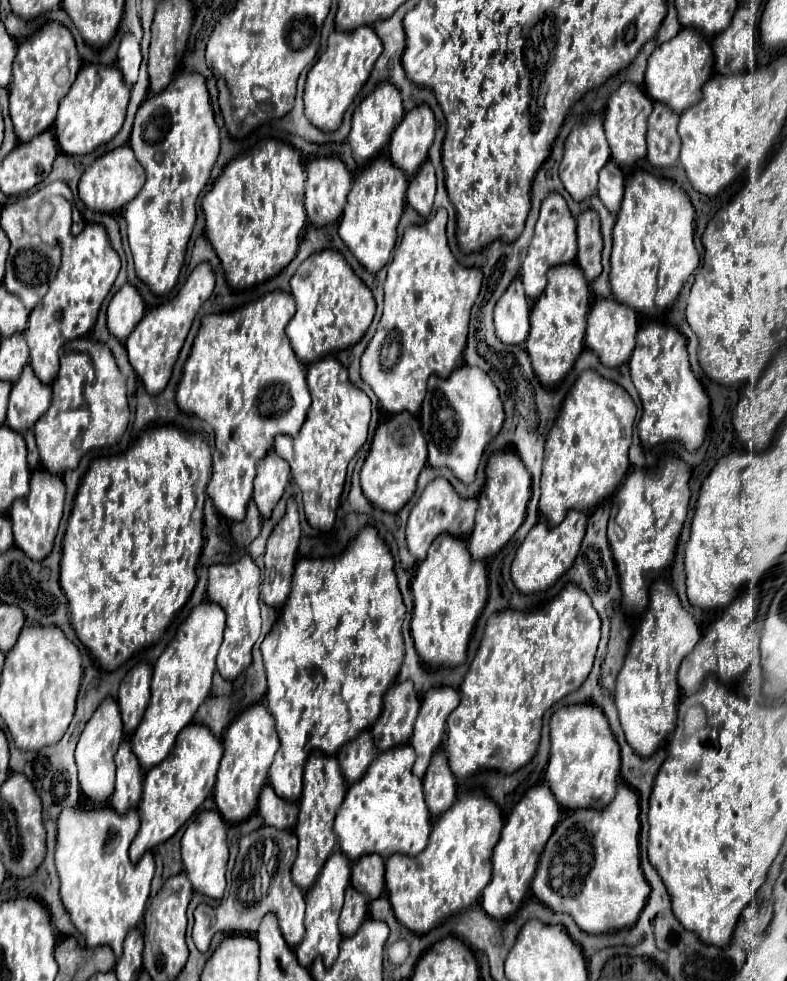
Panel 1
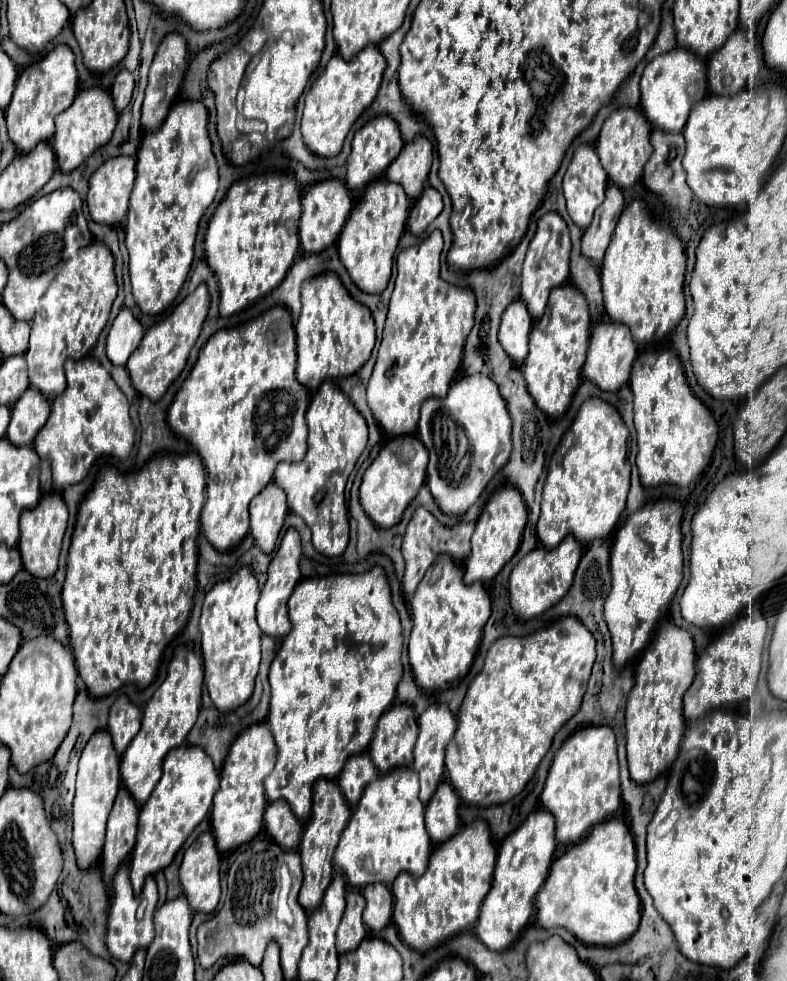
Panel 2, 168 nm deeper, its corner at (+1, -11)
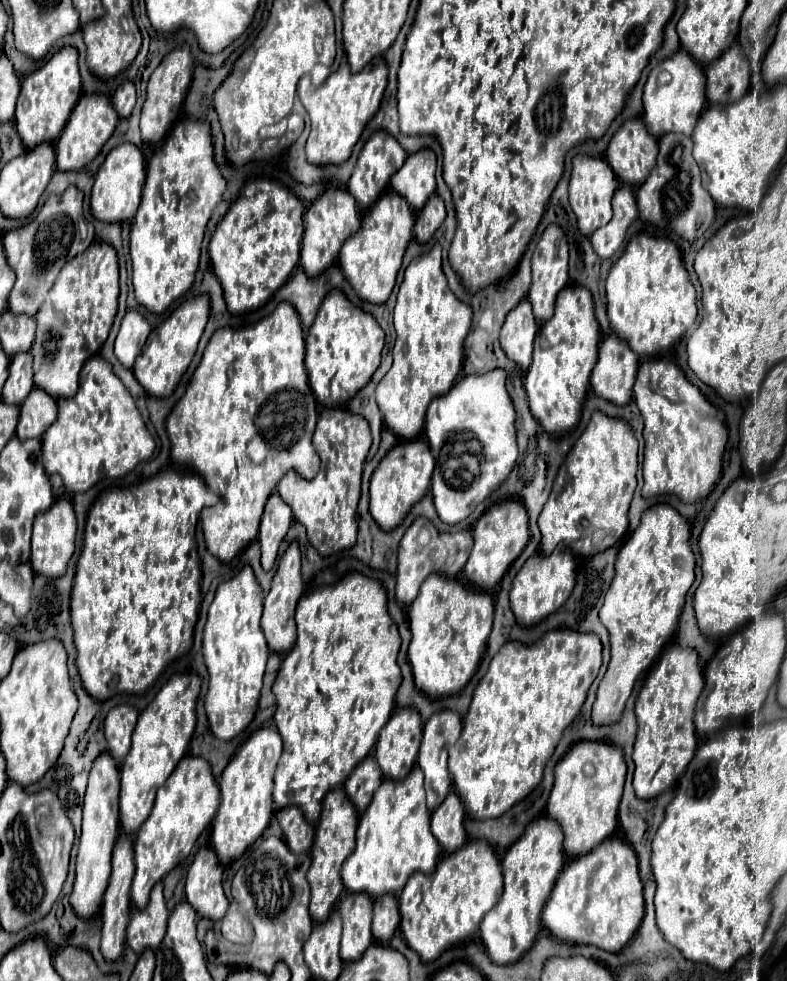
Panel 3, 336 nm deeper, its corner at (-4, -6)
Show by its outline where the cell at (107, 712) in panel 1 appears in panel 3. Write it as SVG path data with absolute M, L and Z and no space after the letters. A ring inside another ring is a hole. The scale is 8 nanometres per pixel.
M101 754L93 770L89 774L89 786L83 802L83 834L79 842L77 854L77 878L71 892L71 906L81 914L81 918L89 918L89 914L101 912L103 894L109 884L111 874L111 854L119 834L119 768L109 754Z

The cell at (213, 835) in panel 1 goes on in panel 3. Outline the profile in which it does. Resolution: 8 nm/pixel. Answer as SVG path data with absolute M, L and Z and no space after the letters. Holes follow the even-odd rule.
M201 848L189 868L185 880L185 898L195 908L199 918L221 920L229 908L229 900L221 886L221 866L211 848Z

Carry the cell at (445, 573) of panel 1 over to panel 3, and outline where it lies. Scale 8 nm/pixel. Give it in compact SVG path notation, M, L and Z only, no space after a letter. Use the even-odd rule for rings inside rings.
M431 574L421 584L419 596L413 600L409 610L409 628L411 628L411 644L409 644L409 664L415 678L417 688L427 696L453 696L459 694L471 676L475 674L479 660L485 652L487 636L493 628L493 600L485 592L471 592L459 580L445 578L441 574Z

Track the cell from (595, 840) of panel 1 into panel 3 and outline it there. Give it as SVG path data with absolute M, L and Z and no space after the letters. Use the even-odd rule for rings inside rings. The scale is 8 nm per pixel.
M607 838L589 854L571 860L559 874L551 898L543 910L543 926L551 936L571 944L591 944L607 952L621 952L643 920L643 882L637 870L637 854L623 838Z

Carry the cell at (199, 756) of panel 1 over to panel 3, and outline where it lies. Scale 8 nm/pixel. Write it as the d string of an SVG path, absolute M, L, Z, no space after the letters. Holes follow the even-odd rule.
M185 756L177 764L175 772L157 790L155 806L133 840L135 876L131 886L131 902L137 910L143 910L147 906L151 888L159 880L163 880L163 876L169 874L181 860L187 858L201 832L215 818L219 804L221 804L221 794L209 764L201 758Z

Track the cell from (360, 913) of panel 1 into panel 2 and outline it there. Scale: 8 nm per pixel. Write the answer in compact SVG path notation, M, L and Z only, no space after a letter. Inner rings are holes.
M348 891L346 895L346 911L342 917L342 923L336 931L336 949L340 953L354 951L360 941L368 935L366 925L362 921L364 913L364 897L360 891Z

